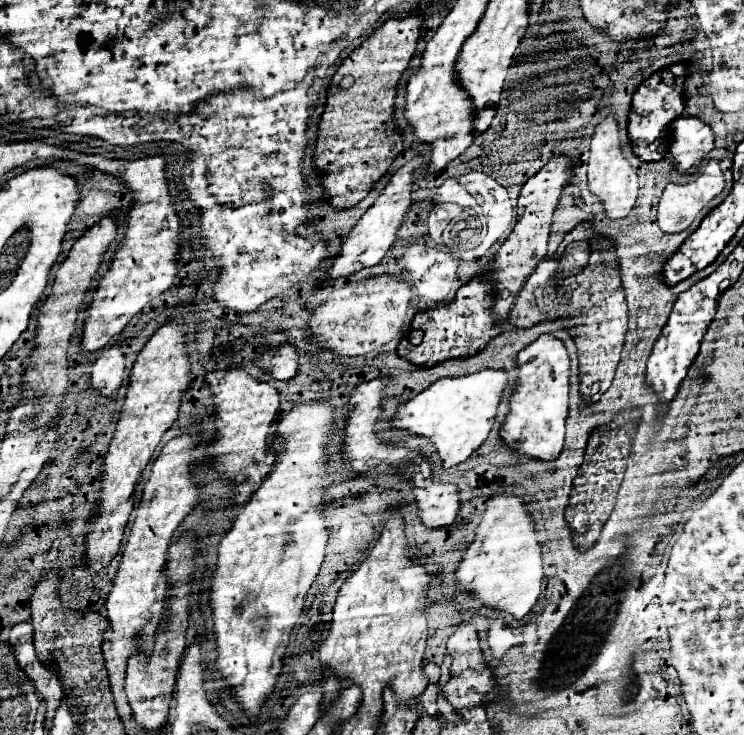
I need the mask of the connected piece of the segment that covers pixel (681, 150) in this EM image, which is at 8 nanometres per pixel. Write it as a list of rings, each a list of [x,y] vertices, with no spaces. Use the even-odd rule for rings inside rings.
[[[678,117],[670,123],[668,129],[672,129],[670,135],[668,135],[668,137],[672,137],[672,143],[668,145],[668,155],[672,157],[672,165],[680,173],[688,173],[696,165],[700,165],[700,161],[706,157],[706,153],[710,153],[714,149],[712,129],[696,117]]]

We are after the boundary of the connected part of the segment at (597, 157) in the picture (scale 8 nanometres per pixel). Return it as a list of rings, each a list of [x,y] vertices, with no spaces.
[[[606,117],[594,131],[590,143],[590,159],[588,159],[588,189],[600,199],[604,205],[604,213],[610,219],[622,219],[634,207],[638,185],[636,185],[636,171],[630,167],[628,159],[622,155],[618,125],[612,117]]]

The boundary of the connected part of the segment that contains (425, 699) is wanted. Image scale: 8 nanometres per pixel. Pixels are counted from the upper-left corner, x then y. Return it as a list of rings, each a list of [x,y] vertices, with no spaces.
[[[430,685],[424,695],[420,697],[420,711],[426,713],[426,715],[438,715],[438,709],[436,709],[436,697],[438,697],[438,687],[436,685]]]

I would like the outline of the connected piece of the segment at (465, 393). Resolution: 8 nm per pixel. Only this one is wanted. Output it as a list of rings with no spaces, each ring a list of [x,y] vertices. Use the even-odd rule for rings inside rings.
[[[484,369],[466,377],[440,379],[408,403],[402,403],[394,413],[390,427],[408,431],[410,435],[426,437],[432,443],[434,451],[440,455],[442,467],[450,469],[458,463],[464,463],[488,437],[506,383],[506,371],[494,369]]]

